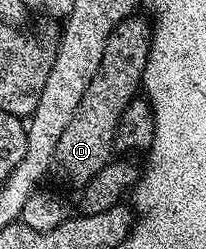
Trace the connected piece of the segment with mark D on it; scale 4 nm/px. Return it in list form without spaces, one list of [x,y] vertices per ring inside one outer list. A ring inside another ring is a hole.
[[[125,18],[117,25],[115,32],[107,36],[107,48],[103,48],[99,72],[91,76],[87,92],[83,92],[83,100],[79,100],[75,116],[71,116],[71,124],[67,124],[63,136],[59,136],[59,144],[55,144],[52,169],[58,170],[63,177],[70,178],[73,182],[88,182],[89,178],[95,176],[114,157],[113,133],[119,116],[123,116],[123,108],[127,108],[130,100],[138,97],[141,90],[141,77],[153,39],[150,19],[145,18]]]

